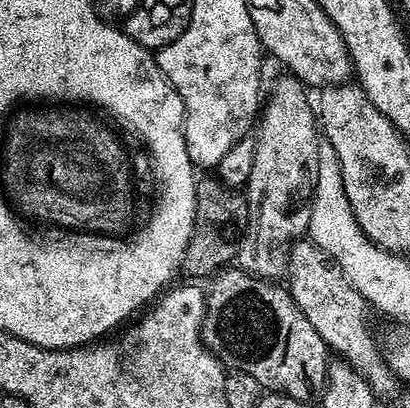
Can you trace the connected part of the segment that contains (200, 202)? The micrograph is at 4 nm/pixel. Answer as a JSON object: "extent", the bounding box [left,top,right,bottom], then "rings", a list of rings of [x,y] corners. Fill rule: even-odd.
{"extent":[181,178,243,281],"rings":[[[200,178],[195,188],[195,228],[181,264],[182,274],[187,274],[191,281],[206,280],[234,264],[231,262],[239,251],[239,238],[243,235],[243,223],[239,220],[243,211],[243,199],[239,196],[242,194],[233,194],[232,188],[224,187],[218,178],[210,178]]]}

